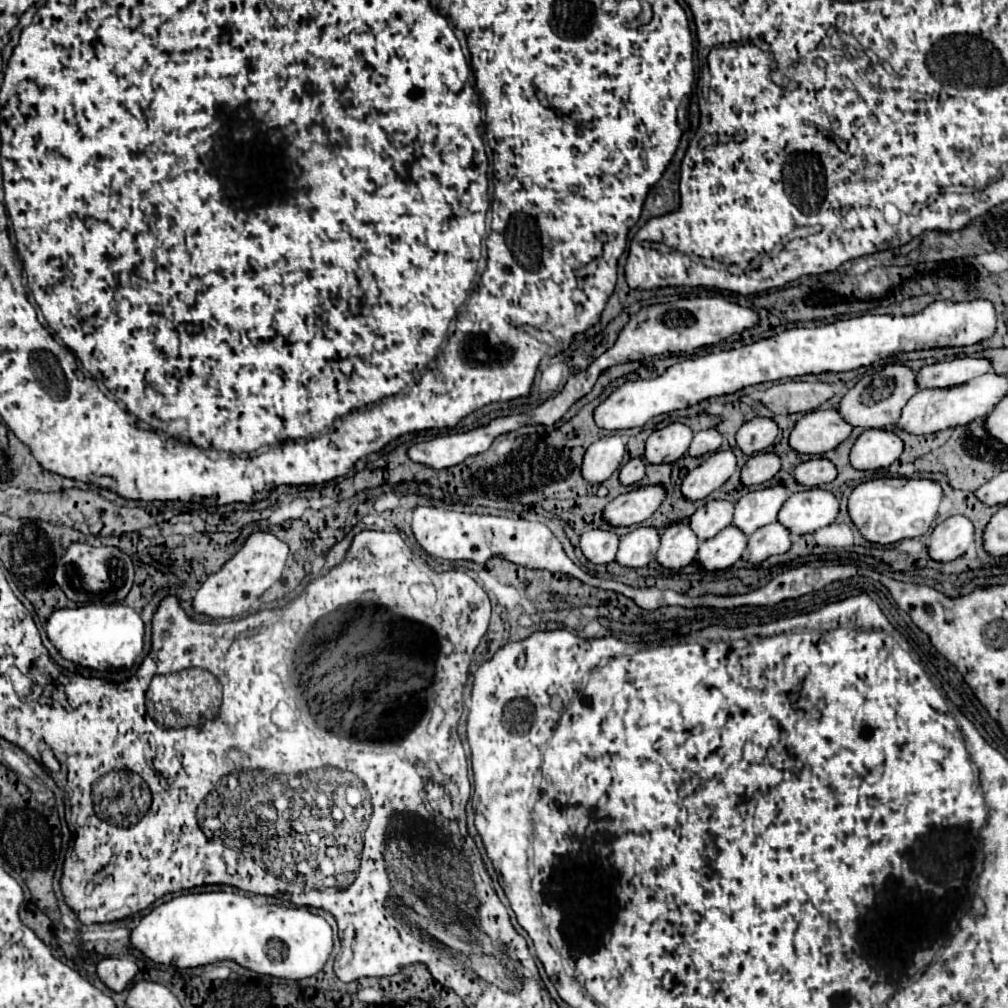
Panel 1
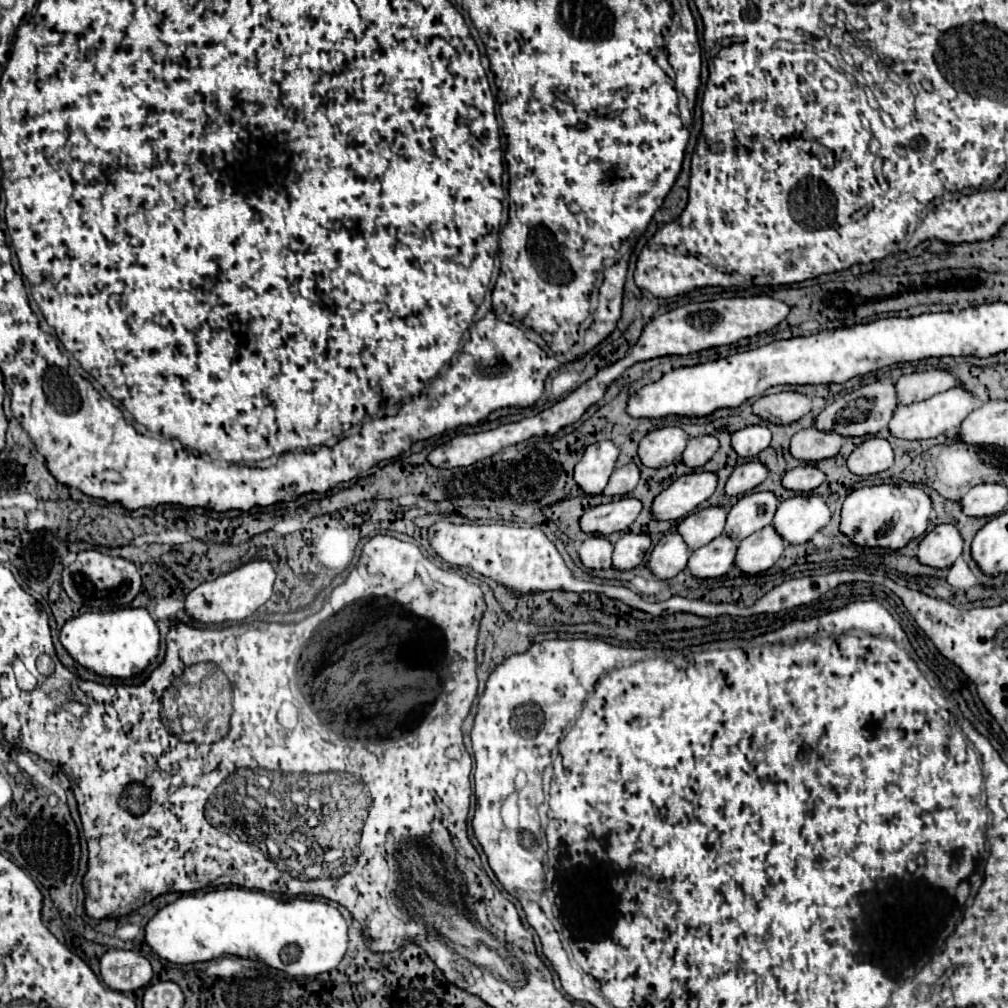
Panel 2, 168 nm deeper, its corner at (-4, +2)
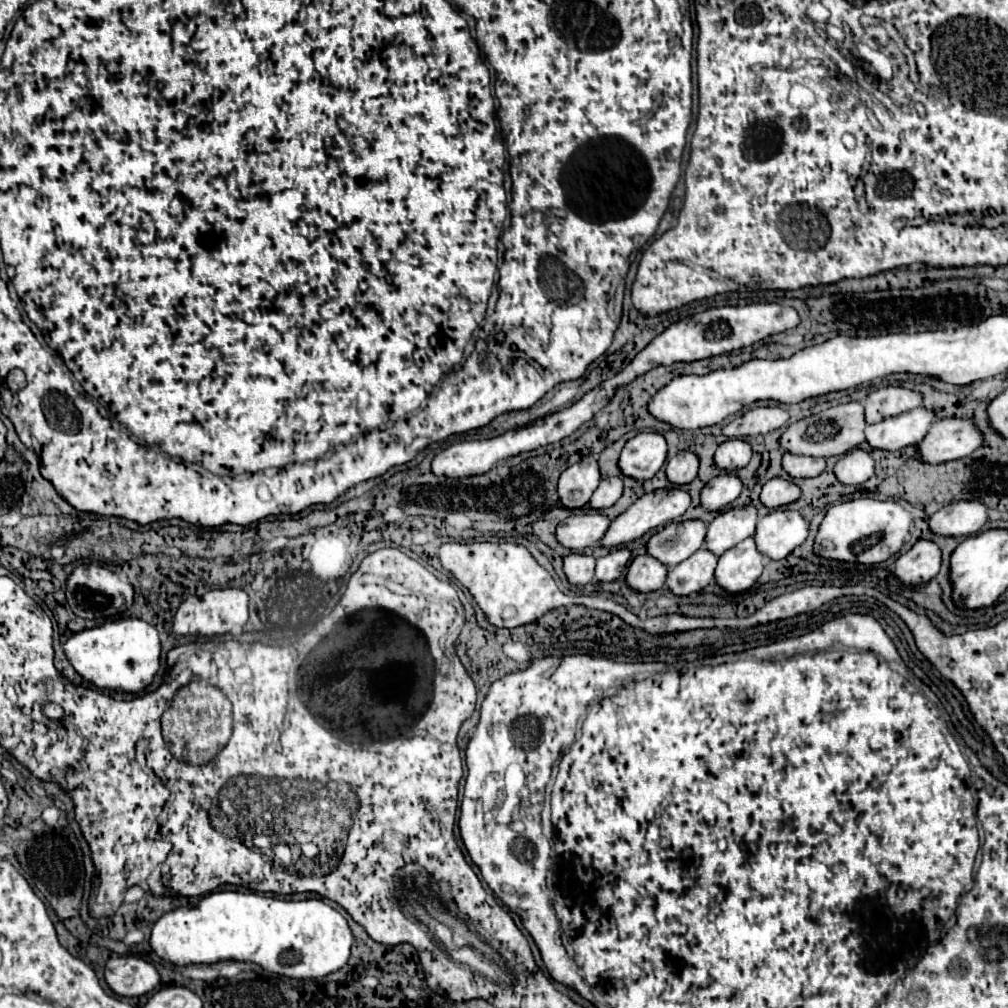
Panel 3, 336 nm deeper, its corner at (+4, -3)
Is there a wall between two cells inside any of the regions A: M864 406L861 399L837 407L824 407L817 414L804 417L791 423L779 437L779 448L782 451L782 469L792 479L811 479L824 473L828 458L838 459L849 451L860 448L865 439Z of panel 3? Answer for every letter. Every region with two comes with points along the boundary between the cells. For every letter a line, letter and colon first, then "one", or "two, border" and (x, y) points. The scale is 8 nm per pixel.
A: two, border (782, 454), (790, 452), (797, 455), (821, 456), (826, 461)

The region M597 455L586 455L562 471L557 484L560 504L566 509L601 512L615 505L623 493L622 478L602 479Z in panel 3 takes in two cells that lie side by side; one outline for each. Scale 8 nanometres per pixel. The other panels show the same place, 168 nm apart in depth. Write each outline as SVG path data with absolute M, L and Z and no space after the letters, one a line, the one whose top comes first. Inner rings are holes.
M586 455L562 471L557 484L560 504L566 509L587 509L592 493L602 480L597 455Z
M608 477L602 479L595 492L592 493L587 509L601 512L602 509L612 507L621 497L623 490L622 478Z

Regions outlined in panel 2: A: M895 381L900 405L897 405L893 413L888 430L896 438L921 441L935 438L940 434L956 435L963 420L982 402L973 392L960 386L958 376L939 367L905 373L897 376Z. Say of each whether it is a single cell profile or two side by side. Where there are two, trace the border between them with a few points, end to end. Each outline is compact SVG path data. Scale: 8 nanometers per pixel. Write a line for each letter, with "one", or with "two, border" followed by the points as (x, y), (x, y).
A: two, border (959, 385), (953, 385), (925, 399), (900, 405)

